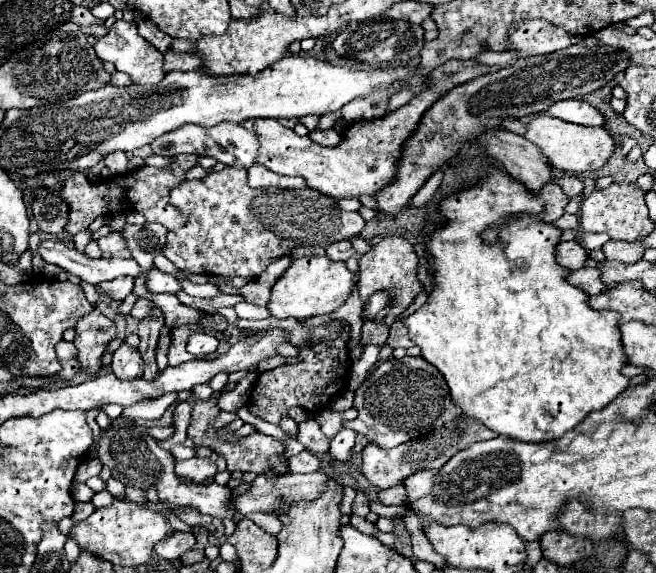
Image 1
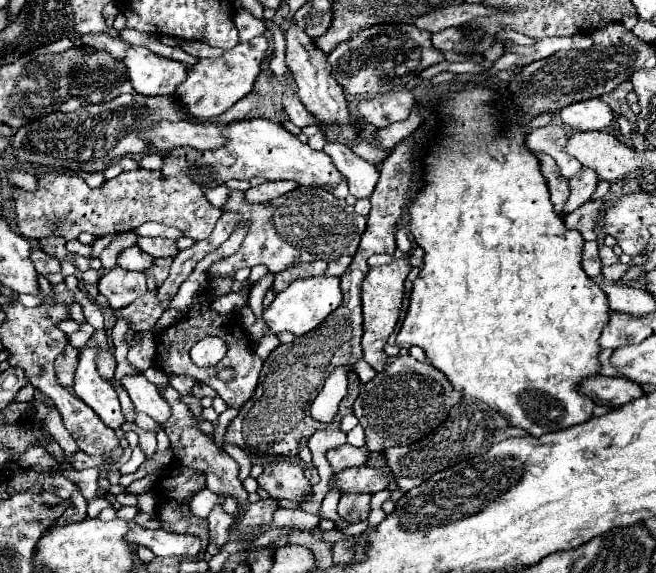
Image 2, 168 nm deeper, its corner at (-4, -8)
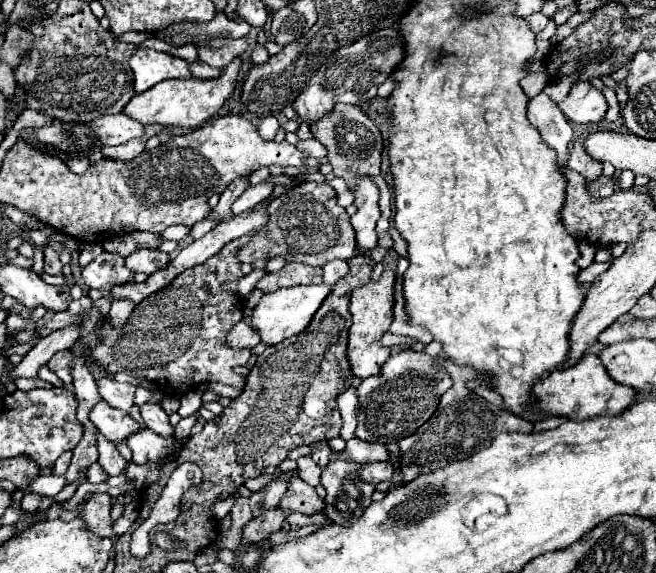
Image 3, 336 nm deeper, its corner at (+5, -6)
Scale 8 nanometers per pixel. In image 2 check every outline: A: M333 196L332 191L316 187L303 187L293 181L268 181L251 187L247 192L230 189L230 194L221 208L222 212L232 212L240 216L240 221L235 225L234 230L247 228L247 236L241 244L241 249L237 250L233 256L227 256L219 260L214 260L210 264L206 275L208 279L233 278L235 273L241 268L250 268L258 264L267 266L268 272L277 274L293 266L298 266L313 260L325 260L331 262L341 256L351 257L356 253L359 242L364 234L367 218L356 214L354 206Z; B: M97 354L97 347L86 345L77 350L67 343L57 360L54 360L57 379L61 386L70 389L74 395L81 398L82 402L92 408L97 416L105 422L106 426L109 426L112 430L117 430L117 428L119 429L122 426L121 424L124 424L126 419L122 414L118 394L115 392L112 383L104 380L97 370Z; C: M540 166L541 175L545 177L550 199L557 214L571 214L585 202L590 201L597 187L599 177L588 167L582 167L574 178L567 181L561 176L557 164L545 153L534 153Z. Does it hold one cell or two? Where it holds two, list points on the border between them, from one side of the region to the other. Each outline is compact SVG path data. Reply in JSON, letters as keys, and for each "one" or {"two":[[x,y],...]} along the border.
{"A":{"two":[[298,187],[270,201],[256,203],[247,201],[244,198],[245,192]]},"B":{"two":[[79,350],[75,370],[71,389]]},"C":{"two":[[568,181],[569,192],[561,213]]}}

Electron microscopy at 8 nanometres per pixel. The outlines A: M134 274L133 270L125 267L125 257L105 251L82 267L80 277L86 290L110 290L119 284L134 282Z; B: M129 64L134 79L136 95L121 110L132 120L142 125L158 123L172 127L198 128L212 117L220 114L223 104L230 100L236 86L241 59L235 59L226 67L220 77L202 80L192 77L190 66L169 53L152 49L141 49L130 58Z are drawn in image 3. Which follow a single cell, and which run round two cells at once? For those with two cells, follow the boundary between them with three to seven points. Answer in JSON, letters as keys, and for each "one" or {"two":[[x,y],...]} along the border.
{"A":"one","B":{"two":[[191,77],[186,79],[164,79],[147,90],[137,93]]}}

